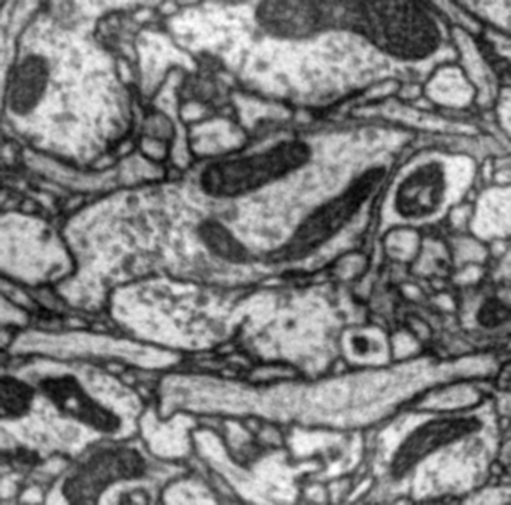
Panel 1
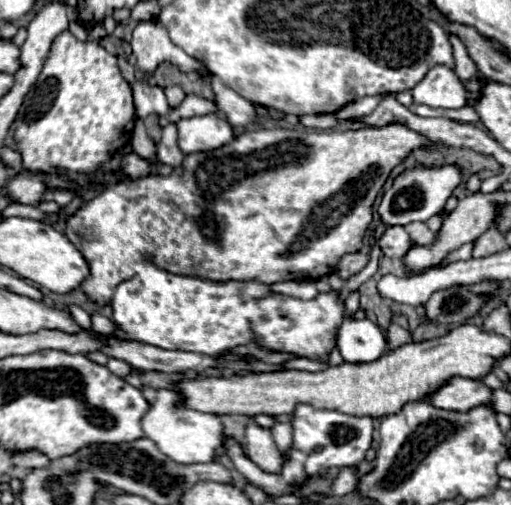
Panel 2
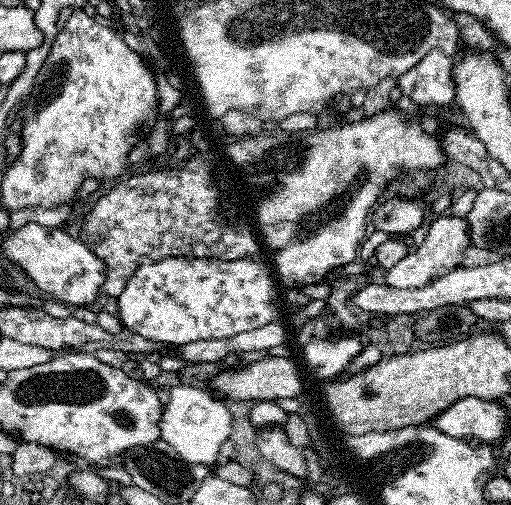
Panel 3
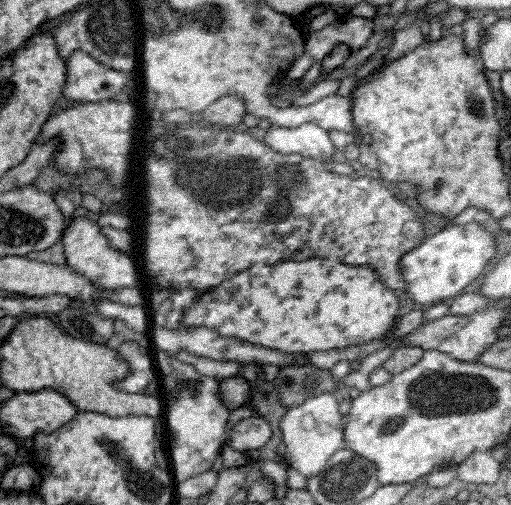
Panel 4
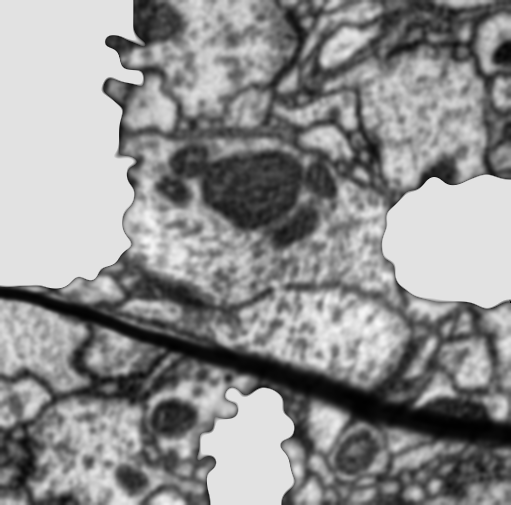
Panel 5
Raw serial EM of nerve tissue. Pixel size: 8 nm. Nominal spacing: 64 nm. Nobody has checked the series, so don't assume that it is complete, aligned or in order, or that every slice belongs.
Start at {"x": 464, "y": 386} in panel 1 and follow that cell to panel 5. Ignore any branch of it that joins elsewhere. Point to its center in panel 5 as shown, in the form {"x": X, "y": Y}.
{"x": 3, "y": 404}

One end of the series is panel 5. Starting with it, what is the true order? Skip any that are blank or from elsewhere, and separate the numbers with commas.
5, 4, 3, 2, 1

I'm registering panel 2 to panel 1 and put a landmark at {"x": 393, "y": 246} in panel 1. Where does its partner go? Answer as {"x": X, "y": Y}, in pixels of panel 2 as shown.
{"x": 381, "y": 244}

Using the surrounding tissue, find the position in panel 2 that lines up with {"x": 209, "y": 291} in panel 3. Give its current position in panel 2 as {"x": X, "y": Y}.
{"x": 198, "y": 307}

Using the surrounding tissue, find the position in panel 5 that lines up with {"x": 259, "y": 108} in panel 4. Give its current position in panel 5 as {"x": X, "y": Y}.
{"x": 274, "y": 105}

